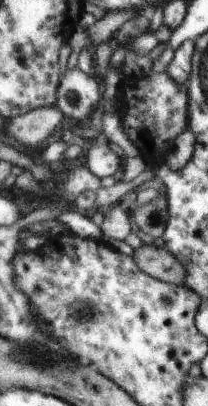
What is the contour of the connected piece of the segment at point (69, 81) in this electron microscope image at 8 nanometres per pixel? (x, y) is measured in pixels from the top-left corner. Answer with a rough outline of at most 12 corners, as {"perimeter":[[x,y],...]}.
{"perimeter":[[66,69],[55,105],[81,125],[100,101],[97,81]]}

